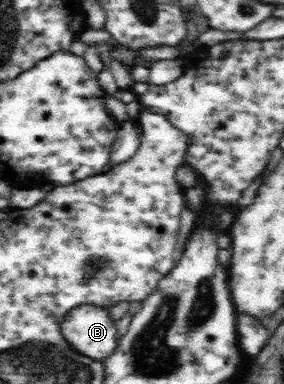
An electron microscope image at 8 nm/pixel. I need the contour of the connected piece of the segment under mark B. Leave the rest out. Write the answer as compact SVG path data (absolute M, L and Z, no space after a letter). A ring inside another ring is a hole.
M90 304L74 309L64 321L64 336L83 354L105 360L120 343L118 319L112 310Z

